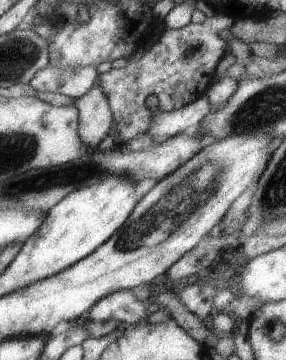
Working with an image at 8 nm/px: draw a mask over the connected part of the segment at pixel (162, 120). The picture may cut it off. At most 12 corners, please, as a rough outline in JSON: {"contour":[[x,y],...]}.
{"contour":[[205,95],[180,109],[155,113],[156,140],[194,130],[211,113]]}

